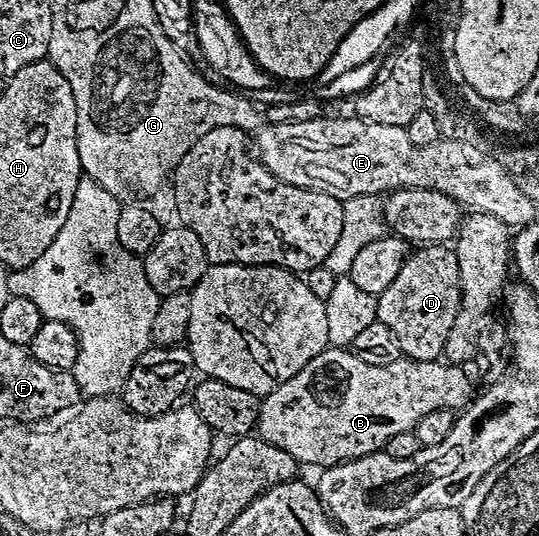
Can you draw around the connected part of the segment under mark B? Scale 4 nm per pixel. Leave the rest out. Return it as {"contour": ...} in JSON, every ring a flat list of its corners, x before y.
{"contour":[[330,346,311,358,311,362,307,362,299,374,287,378,287,382,264,396,255,432,257,436,291,454,298,465,317,464,318,469,330,468,339,462,382,451,391,434,414,431,419,418,423,418,423,414,431,414,431,410,464,409,474,395,473,384,465,370,441,358,433,361,400,358,390,365,375,366,360,361,352,350]]}

